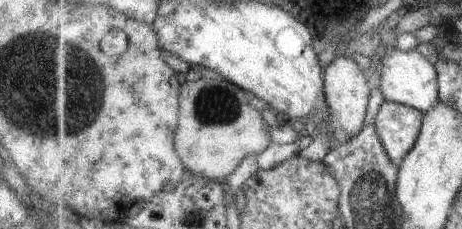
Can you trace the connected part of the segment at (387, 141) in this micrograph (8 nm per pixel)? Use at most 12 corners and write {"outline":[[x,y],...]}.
{"outline":[[387,101],[377,126],[402,165],[417,146],[426,112]]}

